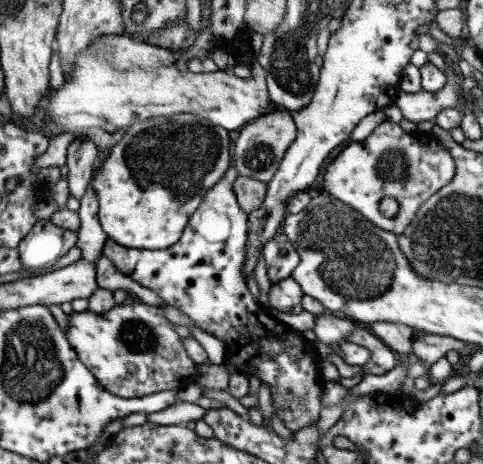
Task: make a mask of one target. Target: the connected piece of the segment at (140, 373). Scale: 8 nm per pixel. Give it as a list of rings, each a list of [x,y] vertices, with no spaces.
[[[129,300],[125,304],[116,305],[105,313],[96,314],[90,309],[86,309],[82,312],[72,311],[68,315],[68,329],[66,329],[66,338],[68,342],[72,345],[72,348],[76,350],[78,358],[92,371],[92,374],[96,377],[96,380],[110,393],[114,396],[120,398],[142,398],[146,395],[154,394],[154,392],[162,392],[162,390],[172,390],[172,388],[181,388],[186,386],[188,383],[192,383],[195,380],[197,365],[188,356],[186,349],[182,343],[180,335],[175,331],[174,324],[164,316],[164,310],[162,307],[156,307],[144,304],[139,301]]]

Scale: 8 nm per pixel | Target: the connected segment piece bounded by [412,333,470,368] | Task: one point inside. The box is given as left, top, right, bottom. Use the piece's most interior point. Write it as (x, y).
(429, 348)

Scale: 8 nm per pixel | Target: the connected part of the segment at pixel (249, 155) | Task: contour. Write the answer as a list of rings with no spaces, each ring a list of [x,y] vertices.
[[[271,109],[255,118],[240,130],[240,136],[234,142],[234,168],[238,175],[257,179],[266,184],[275,176],[287,149],[295,142],[298,131],[291,113]]]

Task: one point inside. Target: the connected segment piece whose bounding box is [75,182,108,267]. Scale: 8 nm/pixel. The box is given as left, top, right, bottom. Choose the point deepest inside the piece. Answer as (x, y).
(91, 236)

